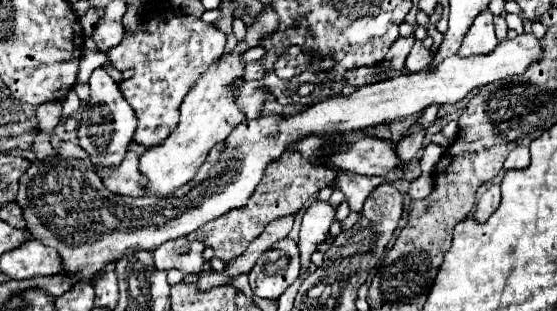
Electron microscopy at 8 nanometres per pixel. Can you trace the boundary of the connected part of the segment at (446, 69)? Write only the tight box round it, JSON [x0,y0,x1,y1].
[17,32,541,280]

